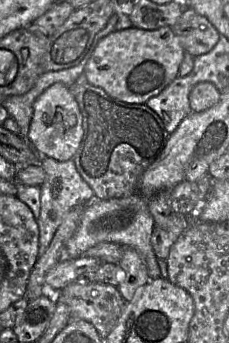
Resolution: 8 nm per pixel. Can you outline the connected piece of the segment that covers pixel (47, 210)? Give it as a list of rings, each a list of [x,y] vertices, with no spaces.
[[[36,155],[36,158],[40,160],[40,165],[46,175],[45,182],[42,186],[40,186],[41,213],[37,220],[39,227],[38,256],[40,257],[50,246],[56,231],[70,210],[79,205],[86,205],[97,198],[95,197],[92,188],[78,173],[73,159],[66,162],[60,162],[55,159],[46,158],[39,155]]]

